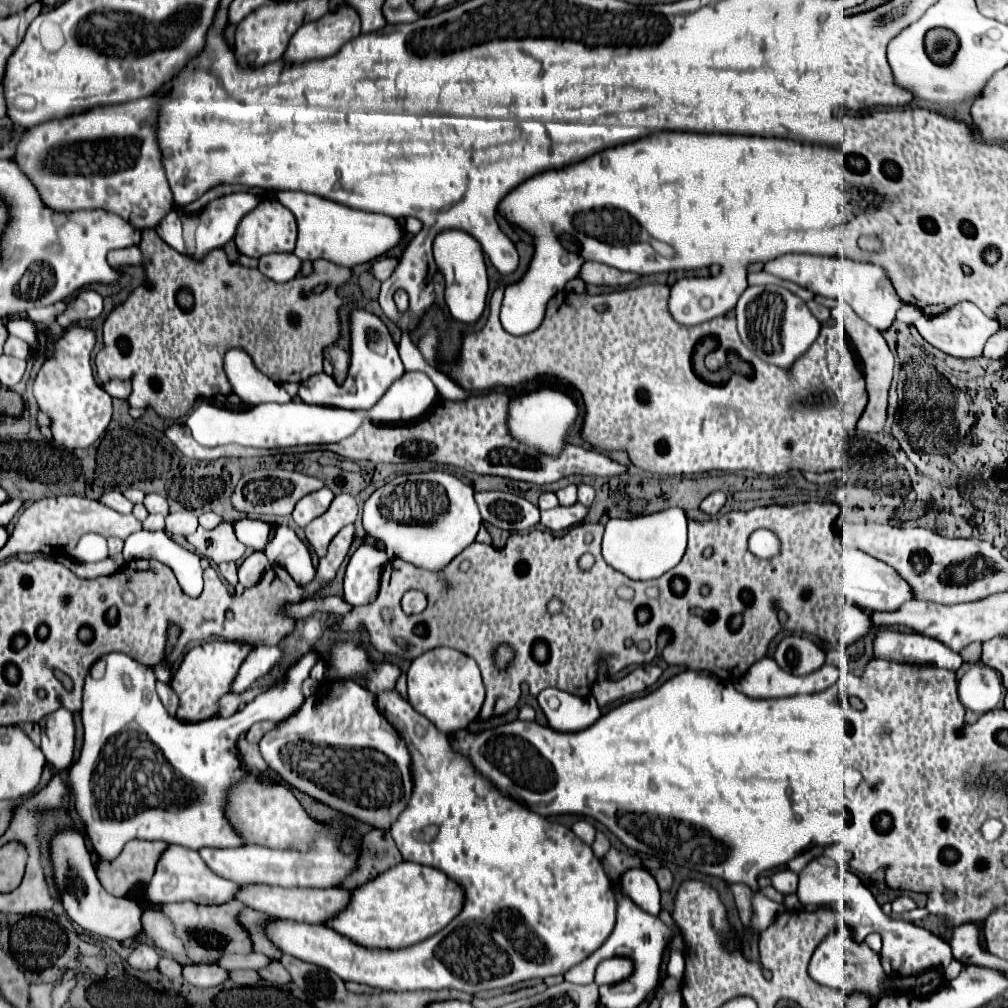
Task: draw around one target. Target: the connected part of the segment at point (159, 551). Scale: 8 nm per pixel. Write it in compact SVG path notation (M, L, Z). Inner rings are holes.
M140 530L130 534L124 542L122 556L124 556L124 562L138 560L138 558L146 558L146 560L154 558L172 568L172 572L180 582L180 588L188 596L196 598L202 592L200 556L176 544L172 538L166 536L164 530L158 530L158 532Z

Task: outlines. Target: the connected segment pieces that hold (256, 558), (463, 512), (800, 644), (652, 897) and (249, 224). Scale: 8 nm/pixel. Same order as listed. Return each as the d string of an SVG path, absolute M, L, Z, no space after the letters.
M252 552L238 568L240 584L242 586L254 586L254 582L260 580L260 574L264 574L264 570L268 566L270 566L270 562L262 552Z
M440 470L396 476L364 502L362 514L366 534L386 546L388 558L404 558L426 570L444 568L456 554L470 546L480 522L474 490L456 476Z
M788 636L778 644L774 652L774 660L782 670L796 676L804 676L824 666L826 654L808 638Z
M630 868L626 870L618 886L626 898L630 898L638 908L642 908L648 914L658 916L660 912L660 890L652 874L644 868Z
M260 202L256 210L248 212L240 220L234 242L240 254L260 258L262 254L270 254L270 252L292 252L296 246L296 234L298 234L296 220L288 208L284 208L280 202Z

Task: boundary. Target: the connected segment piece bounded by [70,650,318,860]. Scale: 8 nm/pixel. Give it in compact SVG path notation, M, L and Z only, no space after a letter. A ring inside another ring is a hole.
M112 652L104 654L98 662L104 664L102 678L86 676L84 684L84 706L82 706L82 724L84 724L84 746L78 762L70 766L70 786L76 794L76 810L80 812L82 822L86 822L86 834L92 842L92 848L98 856L112 860L128 840L164 840L178 844L190 850L200 848L232 848L244 846L244 838L226 818L226 796L232 786L238 786L246 778L246 766L240 760L238 736L246 732L252 724L260 720L284 722L294 716L304 704L302 682L310 676L312 666L318 662L316 652L302 654L282 678L278 678L266 692L258 694L242 712L236 712L230 718L210 718L200 722L180 722L172 718L162 706L156 694L156 676L154 670L136 662L128 654ZM122 674L128 674L132 688L122 680Z

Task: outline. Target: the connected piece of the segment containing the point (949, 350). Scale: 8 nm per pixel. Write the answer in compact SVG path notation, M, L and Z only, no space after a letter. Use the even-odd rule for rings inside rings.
M971 302L958 303L938 316L922 316L914 322L914 326L928 344L932 344L934 348L938 348L940 352L952 358L962 358L962 360L978 358L982 354L984 342L1000 328L998 322L992 322L988 316L984 316L982 310L978 310L978 307Z

